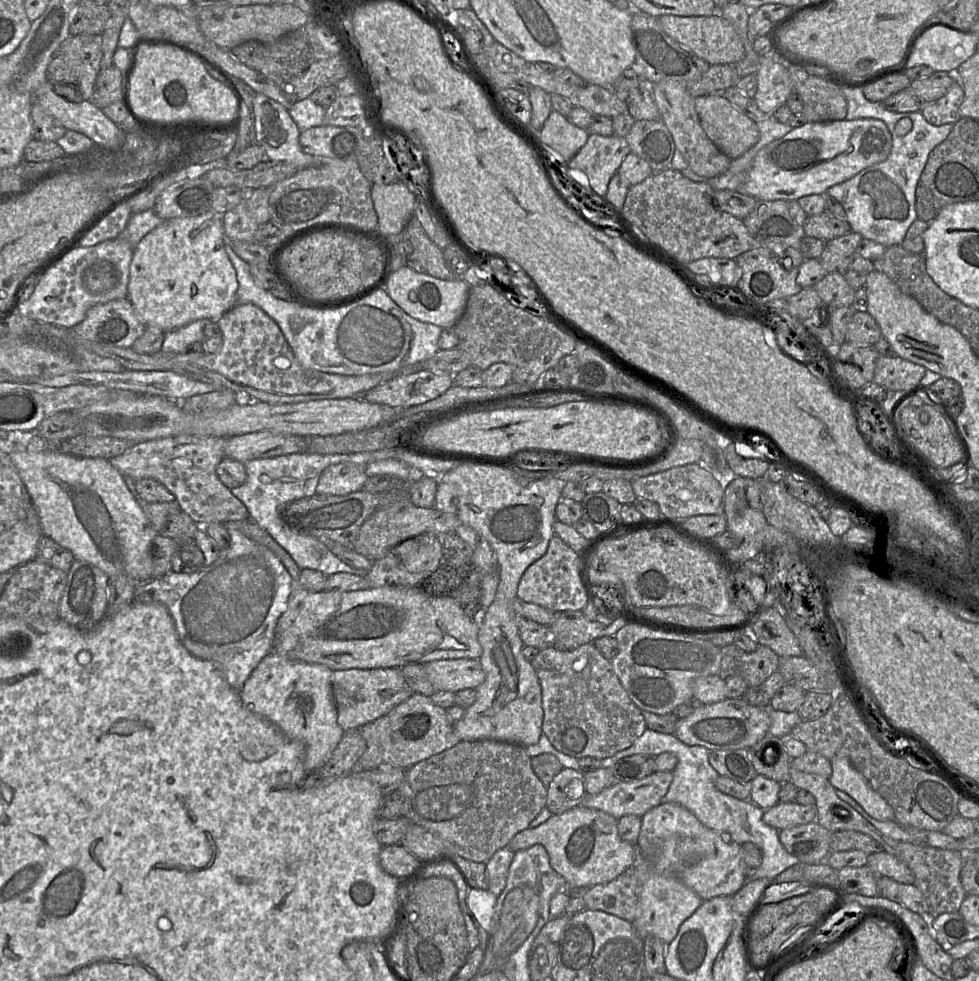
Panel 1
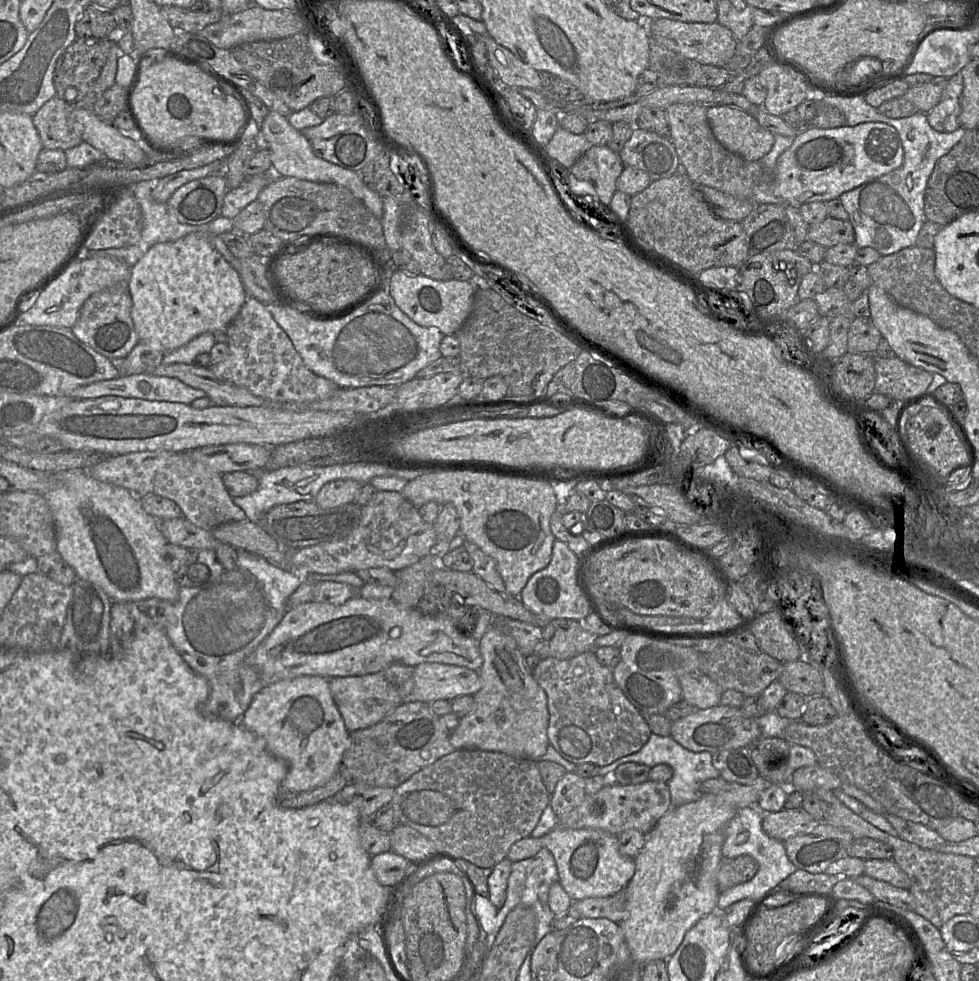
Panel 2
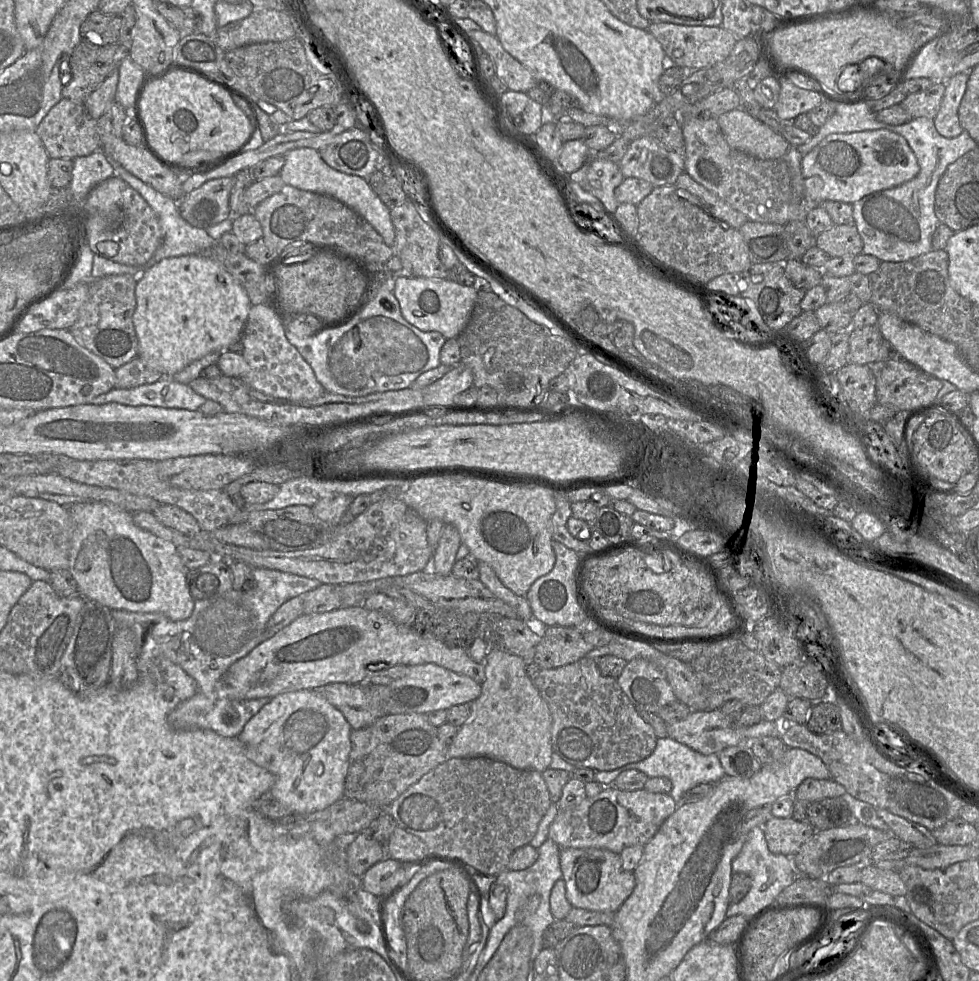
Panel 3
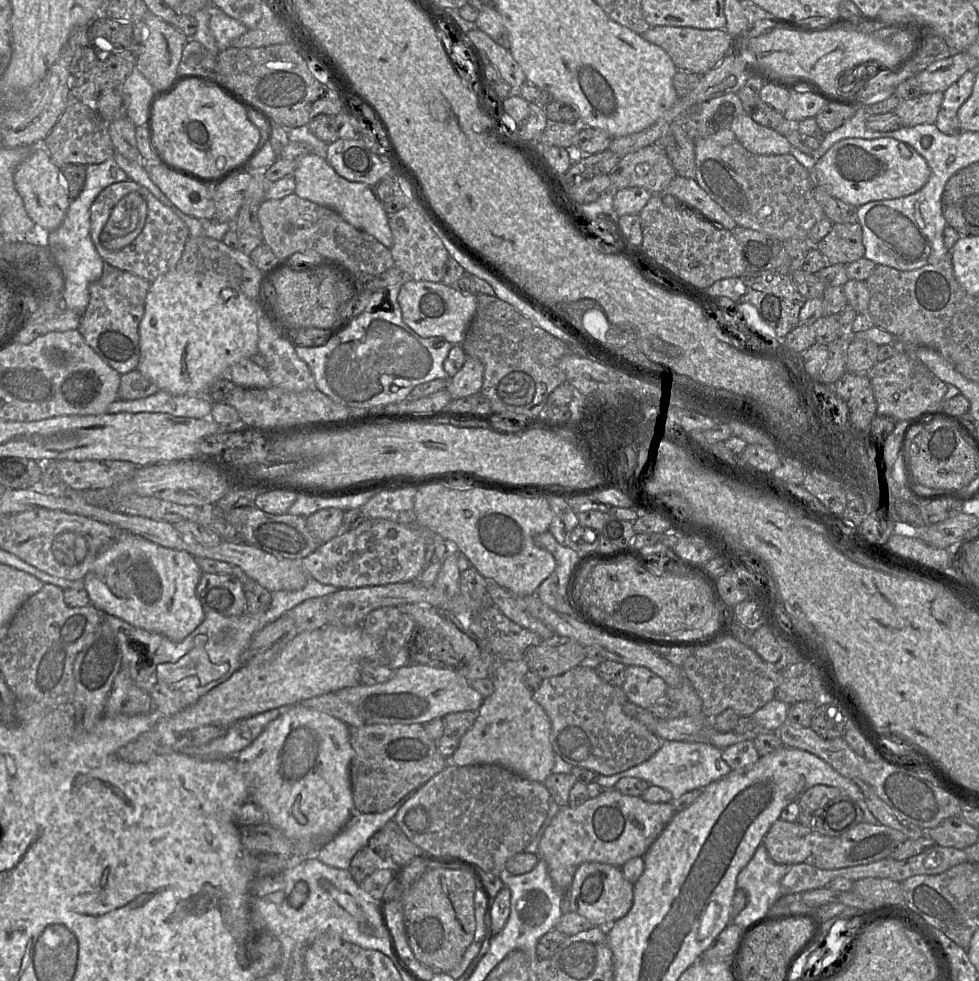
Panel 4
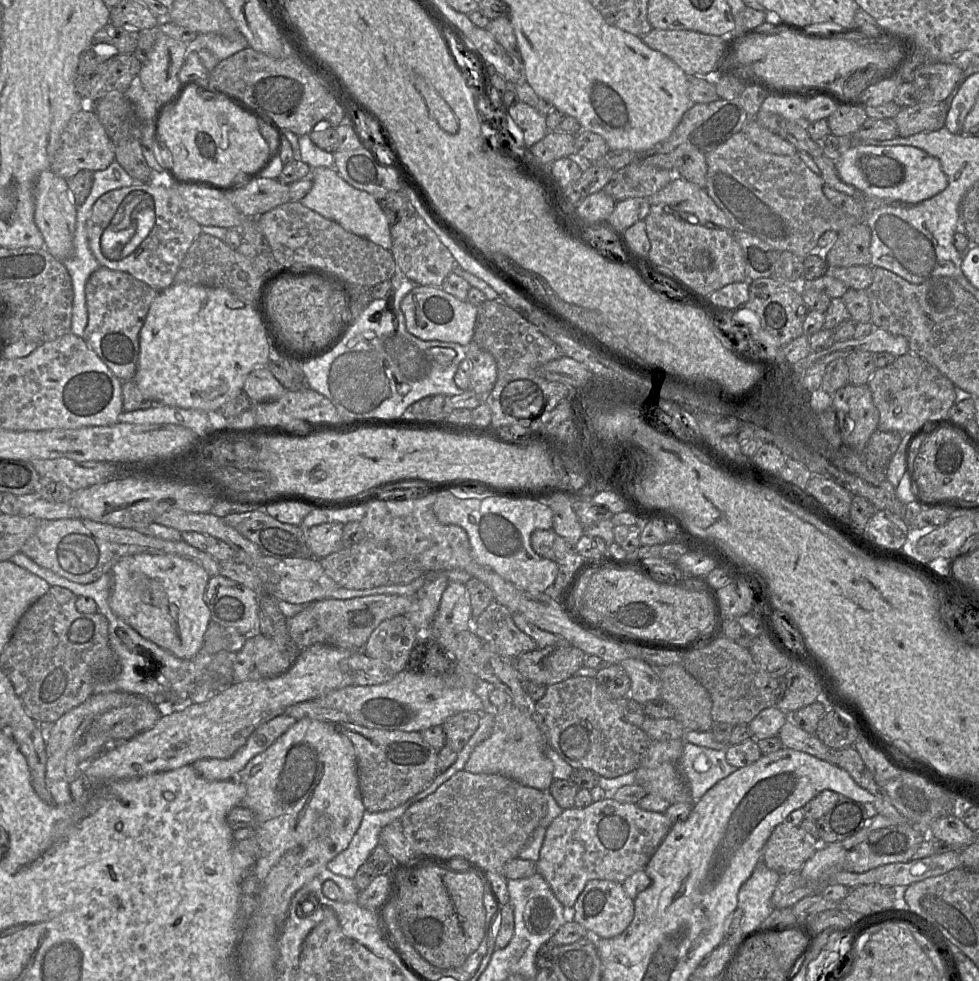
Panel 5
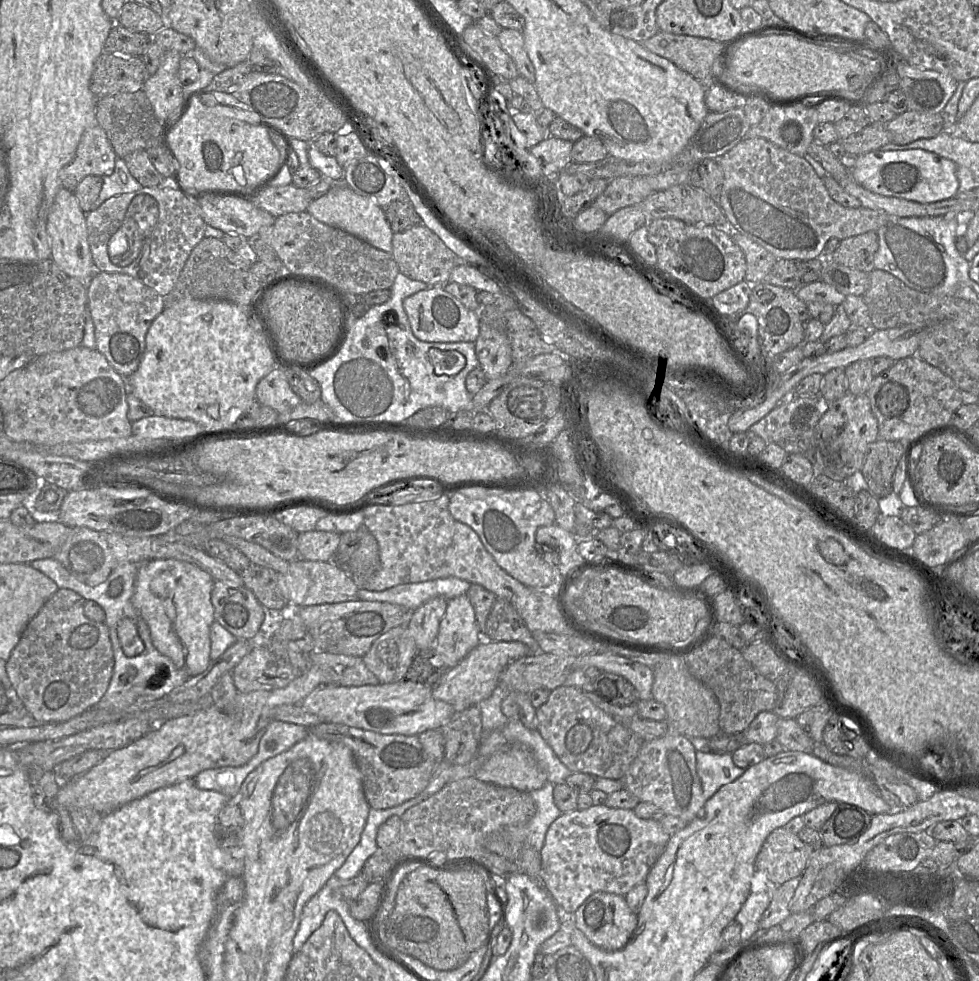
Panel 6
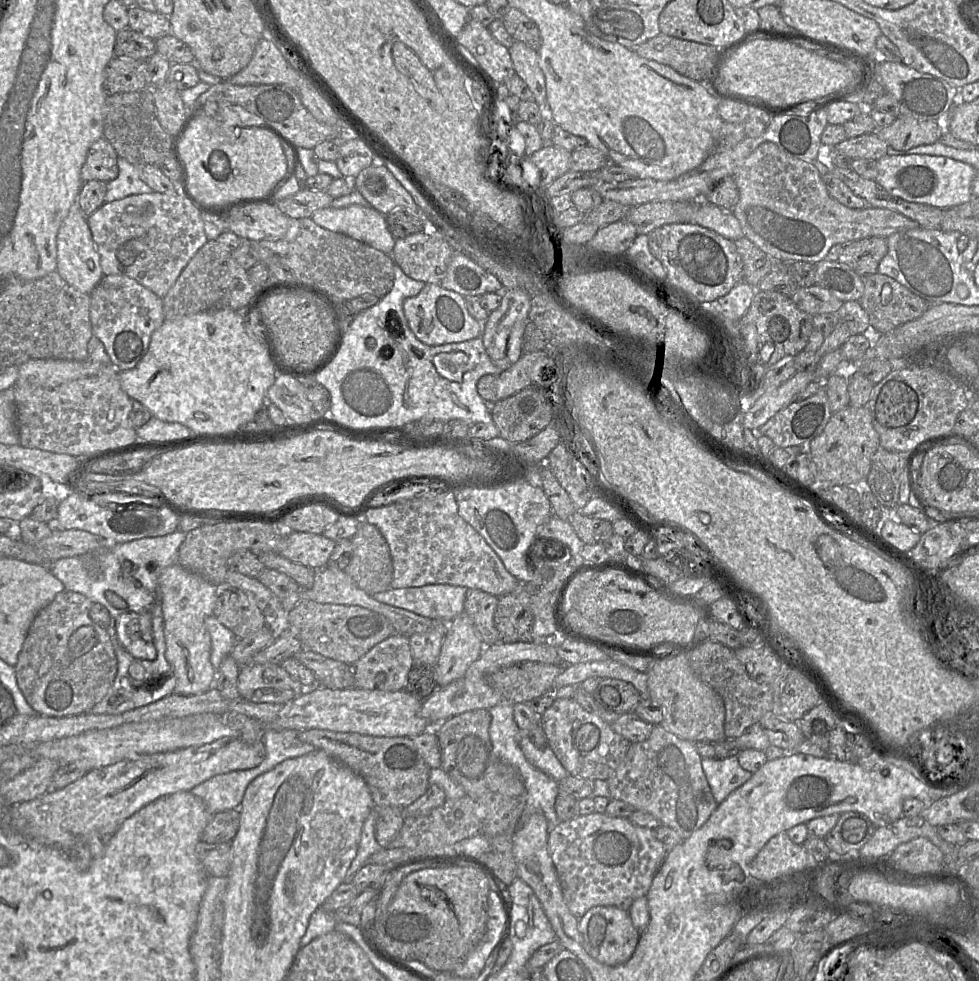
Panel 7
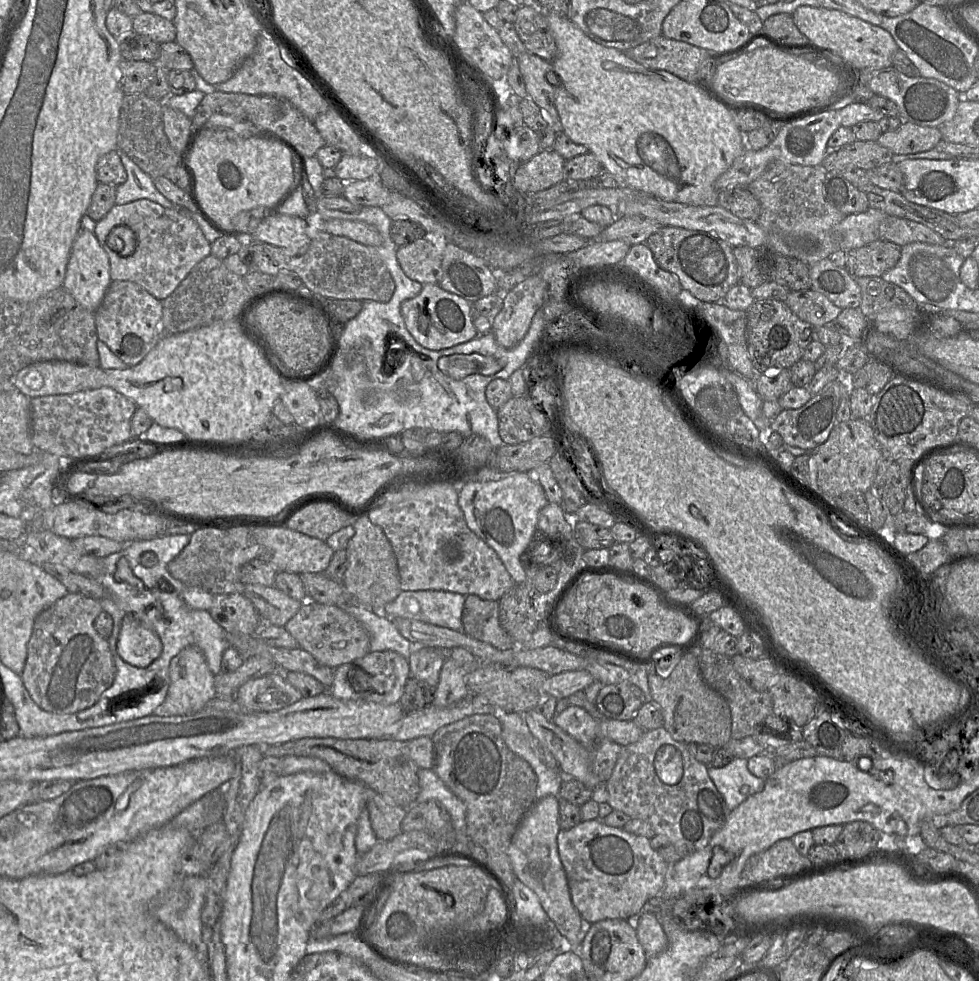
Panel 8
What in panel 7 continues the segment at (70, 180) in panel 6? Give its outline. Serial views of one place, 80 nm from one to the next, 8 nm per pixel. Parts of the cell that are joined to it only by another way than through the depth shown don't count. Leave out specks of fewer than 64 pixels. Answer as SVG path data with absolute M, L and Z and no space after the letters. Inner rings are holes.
M103 136L89 148L86 161L81 169L82 182L101 180L109 182L117 178L118 155L110 142Z

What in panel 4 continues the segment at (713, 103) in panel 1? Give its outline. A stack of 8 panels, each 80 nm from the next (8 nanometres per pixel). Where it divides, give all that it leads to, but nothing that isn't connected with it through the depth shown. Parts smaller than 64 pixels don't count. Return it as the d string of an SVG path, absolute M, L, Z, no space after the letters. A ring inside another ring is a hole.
M745 112L731 122L729 129L743 147L753 154L784 155L789 154L792 149L783 135L758 124Z

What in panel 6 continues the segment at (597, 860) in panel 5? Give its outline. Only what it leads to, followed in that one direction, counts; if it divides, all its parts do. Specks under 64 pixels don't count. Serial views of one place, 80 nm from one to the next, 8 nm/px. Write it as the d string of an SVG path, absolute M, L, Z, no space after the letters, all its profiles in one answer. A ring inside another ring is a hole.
M593 805L587 810L563 813L548 828L541 854L541 882L560 911L574 914L593 893L625 895L646 881L647 875L664 851L670 836L652 819L638 818L633 810Z

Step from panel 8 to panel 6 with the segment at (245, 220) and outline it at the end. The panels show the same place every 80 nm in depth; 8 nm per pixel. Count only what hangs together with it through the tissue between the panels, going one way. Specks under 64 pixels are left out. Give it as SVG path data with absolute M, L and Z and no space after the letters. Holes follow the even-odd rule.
M194 99L188 112L169 133L169 145L179 162L180 182L197 196L258 194L284 166L283 155L273 136L259 125L237 119L235 112L227 104L206 106Z

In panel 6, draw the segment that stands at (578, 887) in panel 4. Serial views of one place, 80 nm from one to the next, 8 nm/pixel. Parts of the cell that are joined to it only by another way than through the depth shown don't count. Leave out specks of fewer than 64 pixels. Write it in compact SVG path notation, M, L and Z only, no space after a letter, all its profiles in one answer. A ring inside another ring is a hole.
M606 892L590 895L575 912L577 927L597 947L616 951L623 949L637 927L637 915L629 908L625 897Z

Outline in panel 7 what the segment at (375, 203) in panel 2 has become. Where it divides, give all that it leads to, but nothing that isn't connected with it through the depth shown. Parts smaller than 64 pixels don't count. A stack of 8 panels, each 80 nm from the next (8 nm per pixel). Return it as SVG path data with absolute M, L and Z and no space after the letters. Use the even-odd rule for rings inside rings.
M330 206L315 211L311 218L325 229L347 235L385 254L393 251L396 239L388 229L386 216L372 206Z

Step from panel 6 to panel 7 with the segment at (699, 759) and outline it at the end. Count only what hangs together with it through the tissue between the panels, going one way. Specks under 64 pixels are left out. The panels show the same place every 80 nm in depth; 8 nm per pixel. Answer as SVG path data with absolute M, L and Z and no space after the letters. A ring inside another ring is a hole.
M737 756L723 760L702 758L701 765L713 797L718 804L747 782L753 774L740 766Z

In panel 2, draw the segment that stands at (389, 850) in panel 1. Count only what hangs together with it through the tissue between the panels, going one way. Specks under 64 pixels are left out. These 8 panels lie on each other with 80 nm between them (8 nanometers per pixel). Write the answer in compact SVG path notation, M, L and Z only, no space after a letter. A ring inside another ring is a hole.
M391 850L371 859L371 869L376 880L388 888L399 885L417 865Z

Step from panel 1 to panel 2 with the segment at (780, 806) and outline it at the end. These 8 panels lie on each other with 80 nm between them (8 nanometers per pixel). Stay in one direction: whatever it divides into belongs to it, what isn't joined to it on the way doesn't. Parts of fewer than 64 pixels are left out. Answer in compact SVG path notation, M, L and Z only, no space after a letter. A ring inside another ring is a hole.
M802 808L783 809L766 813L762 820L762 828L770 837L784 842L791 837L810 832L818 823Z

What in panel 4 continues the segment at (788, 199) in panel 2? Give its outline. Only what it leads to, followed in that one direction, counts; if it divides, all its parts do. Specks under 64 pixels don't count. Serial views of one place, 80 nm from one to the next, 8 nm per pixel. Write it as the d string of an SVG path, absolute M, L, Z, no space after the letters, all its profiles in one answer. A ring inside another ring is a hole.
M846 138L832 145L816 160L813 168L814 184L823 187L830 195L859 207L871 201L896 199L919 191L928 181L931 170L926 160L910 145L894 138Z

